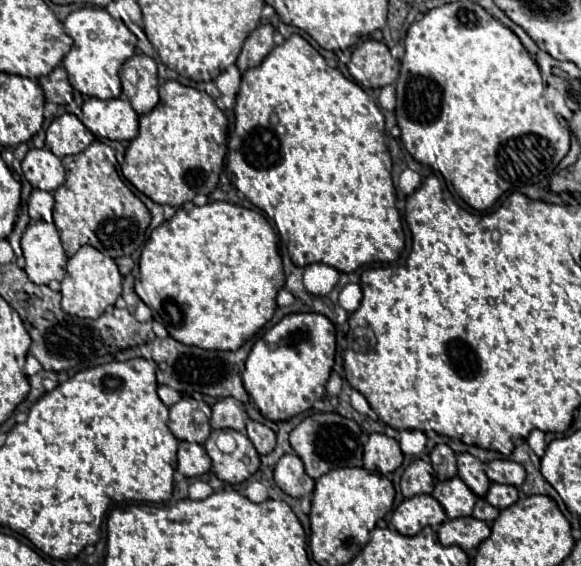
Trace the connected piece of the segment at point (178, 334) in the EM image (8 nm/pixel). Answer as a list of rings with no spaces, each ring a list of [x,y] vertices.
[[[213,201],[191,211],[177,209],[175,217],[161,223],[143,247],[135,292],[153,309],[153,319],[165,325],[173,339],[199,349],[237,351],[275,313],[277,291],[285,285],[278,241],[277,233],[261,213],[233,203]]]

